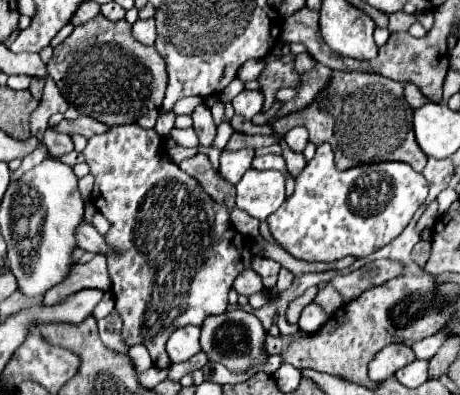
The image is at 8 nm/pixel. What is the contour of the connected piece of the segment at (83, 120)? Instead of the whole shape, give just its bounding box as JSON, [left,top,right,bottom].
[55,116,111,138]

